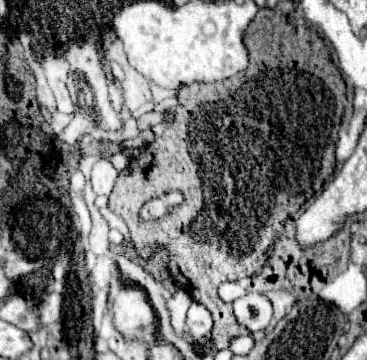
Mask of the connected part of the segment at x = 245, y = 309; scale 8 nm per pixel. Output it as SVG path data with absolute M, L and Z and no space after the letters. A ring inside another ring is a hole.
M247 293L233 301L233 313L237 321L251 333L263 331L273 315L271 301L261 293Z

